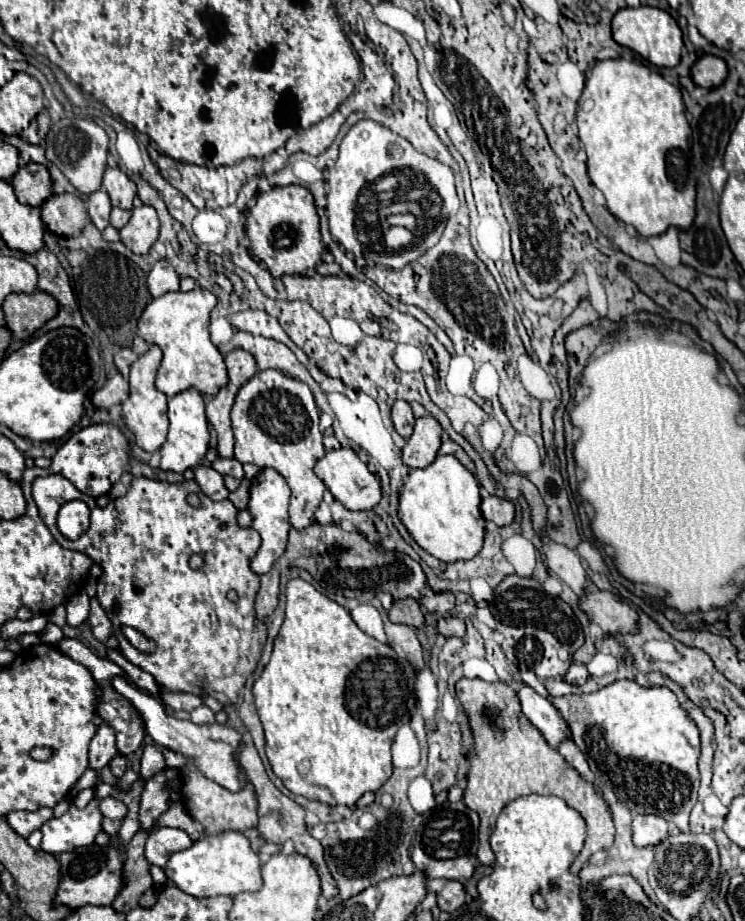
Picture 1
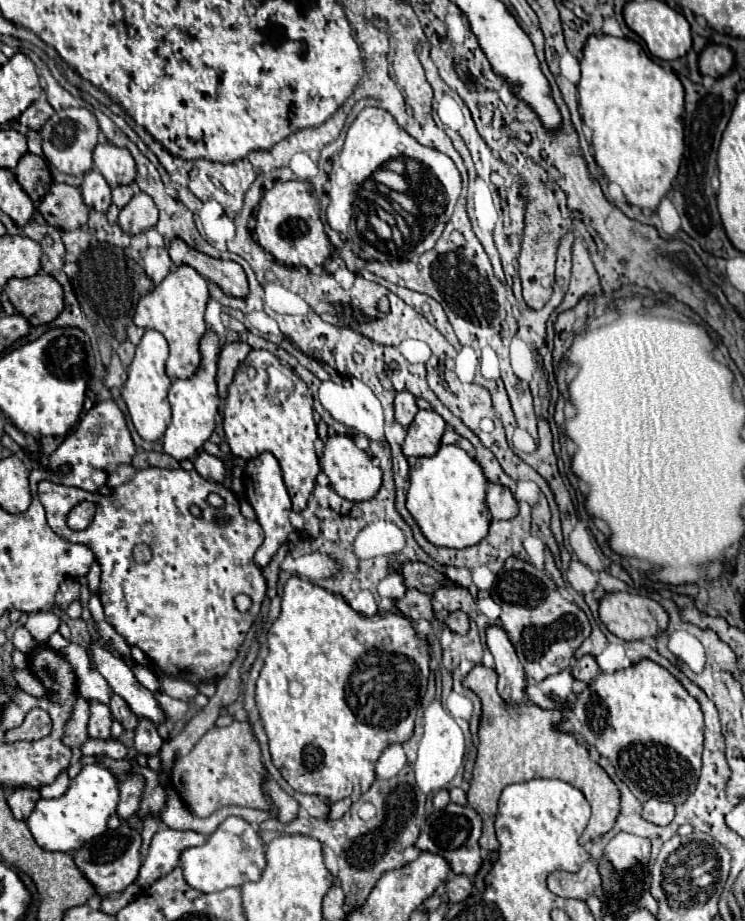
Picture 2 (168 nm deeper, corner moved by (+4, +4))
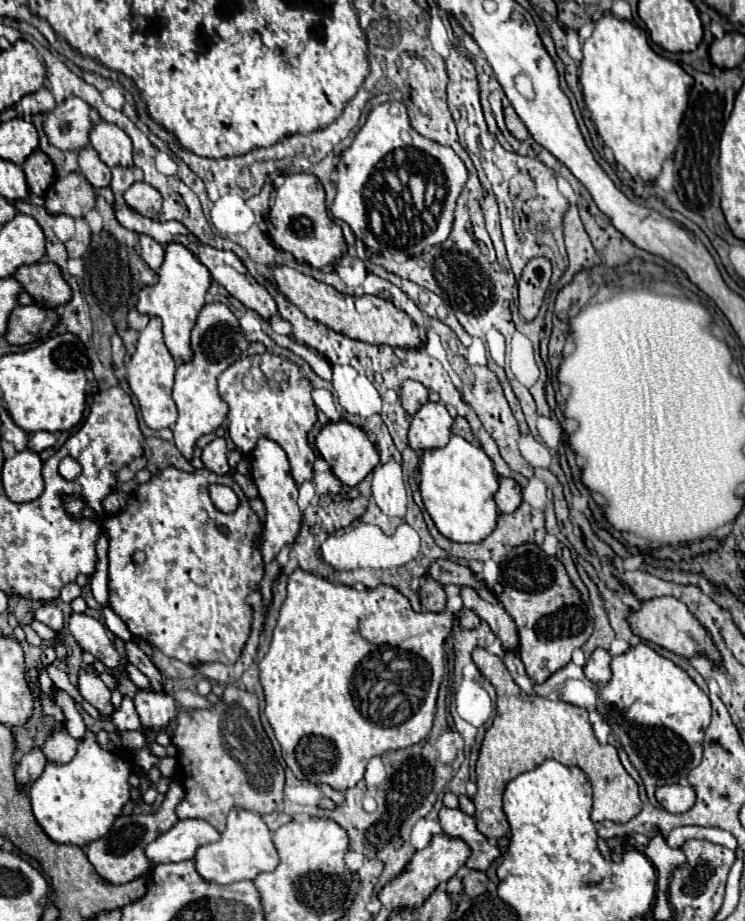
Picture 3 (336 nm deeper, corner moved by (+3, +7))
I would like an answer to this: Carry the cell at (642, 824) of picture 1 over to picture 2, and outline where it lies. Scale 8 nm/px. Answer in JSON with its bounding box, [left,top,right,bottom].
[641,800,675,826]

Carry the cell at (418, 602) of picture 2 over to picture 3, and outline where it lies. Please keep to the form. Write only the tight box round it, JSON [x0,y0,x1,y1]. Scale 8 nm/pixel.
[418,577,446,611]

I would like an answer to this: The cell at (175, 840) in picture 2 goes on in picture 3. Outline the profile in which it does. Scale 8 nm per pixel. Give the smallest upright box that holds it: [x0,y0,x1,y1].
[146,819,220,865]

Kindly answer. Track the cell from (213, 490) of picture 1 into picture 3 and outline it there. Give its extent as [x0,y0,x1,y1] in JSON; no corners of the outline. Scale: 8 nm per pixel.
[202,437,230,475]

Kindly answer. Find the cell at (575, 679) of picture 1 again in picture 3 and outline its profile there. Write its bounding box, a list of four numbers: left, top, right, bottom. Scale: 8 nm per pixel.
[584,649,612,685]

